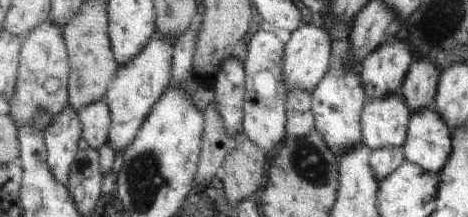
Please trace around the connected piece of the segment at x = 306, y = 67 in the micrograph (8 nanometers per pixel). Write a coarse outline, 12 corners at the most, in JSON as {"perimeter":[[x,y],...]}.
{"perimeter":[[309,17],[285,44],[287,92],[312,94],[329,72],[333,39]]}

